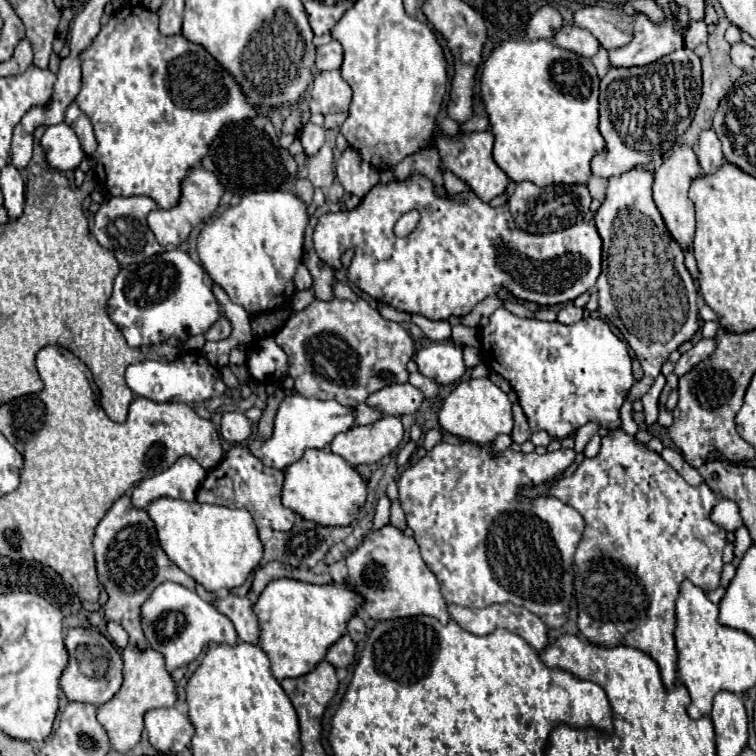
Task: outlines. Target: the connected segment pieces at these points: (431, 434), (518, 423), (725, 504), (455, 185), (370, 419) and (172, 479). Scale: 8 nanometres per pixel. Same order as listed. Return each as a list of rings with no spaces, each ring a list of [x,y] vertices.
[[[428,429],[426,431],[426,435],[424,435],[424,443],[422,443],[422,447],[426,449],[426,451],[430,451],[434,445],[438,445],[442,441],[442,433],[438,431],[438,429]]]
[[[514,403],[512,406],[512,413],[514,416],[514,431],[512,431],[512,439],[516,441],[516,443],[524,443],[524,441],[528,441],[530,439],[530,427],[528,425],[528,421],[526,421],[526,417],[524,417],[524,413],[522,413],[522,407],[519,403]]]
[[[728,499],[718,501],[718,505],[712,509],[712,521],[726,531],[736,531],[738,527],[742,527],[740,509],[734,501],[728,501]]]
[[[449,170],[444,172],[444,187],[448,195],[459,195],[466,189],[465,184]]]
[[[358,403],[358,405],[354,407],[354,417],[356,417],[354,423],[356,423],[356,425],[370,425],[370,423],[374,423],[376,419],[380,419],[382,415],[384,415],[384,413],[368,407],[366,403]]]
[[[180,457],[170,469],[154,475],[152,479],[140,481],[132,489],[132,505],[136,509],[148,507],[158,497],[174,497],[184,501],[196,499],[196,489],[200,487],[206,471],[192,457]]]

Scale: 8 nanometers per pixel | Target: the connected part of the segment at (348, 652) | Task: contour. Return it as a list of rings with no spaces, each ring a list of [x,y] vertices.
[[[342,635],[326,653],[326,661],[334,667],[348,667],[354,661],[354,641],[348,635]]]

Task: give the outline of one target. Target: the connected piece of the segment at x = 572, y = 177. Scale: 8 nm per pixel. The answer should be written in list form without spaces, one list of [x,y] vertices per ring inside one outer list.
[[[538,39],[538,41],[500,41],[492,53],[488,55],[488,59],[484,61],[484,69],[482,69],[482,77],[480,77],[480,93],[486,105],[486,113],[490,119],[490,129],[496,137],[494,141],[494,161],[498,163],[498,167],[516,183],[520,181],[532,181],[540,187],[550,185],[550,183],[588,183],[590,179],[590,159],[600,153],[604,149],[604,139],[598,131],[598,75],[596,69],[592,65],[590,59],[584,59],[582,55],[576,55],[574,51],[556,47],[552,41],[546,39]]]

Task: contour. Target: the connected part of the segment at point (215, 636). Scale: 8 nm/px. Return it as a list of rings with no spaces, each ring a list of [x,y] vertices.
[[[170,581],[160,583],[160,587],[156,587],[156,591],[152,591],[152,595],[144,601],[140,609],[140,621],[148,645],[164,655],[166,669],[170,673],[194,661],[208,643],[238,643],[236,629],[226,615],[222,615],[212,603],[202,601],[196,591]]]

